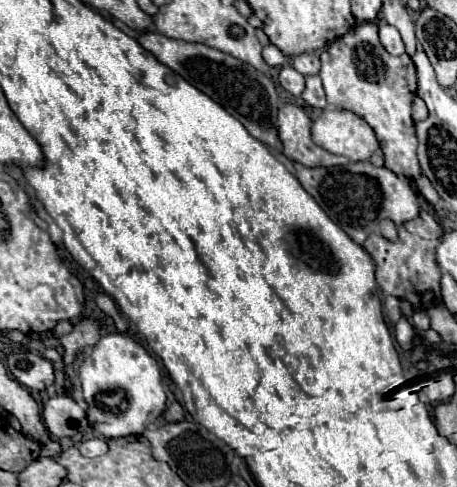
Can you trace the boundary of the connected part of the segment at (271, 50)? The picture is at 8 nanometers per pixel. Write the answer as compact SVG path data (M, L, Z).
M271 43L263 49L263 59L265 59L265 63L267 63L269 67L277 67L277 65L283 65L283 63L287 61L285 55L281 53L281 49L275 47L275 45L271 45Z

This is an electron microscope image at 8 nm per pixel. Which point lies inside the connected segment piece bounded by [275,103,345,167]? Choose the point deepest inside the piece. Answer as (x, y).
(294, 127)

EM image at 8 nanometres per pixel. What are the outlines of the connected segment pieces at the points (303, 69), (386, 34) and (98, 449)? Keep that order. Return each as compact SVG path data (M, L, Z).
M303 53L291 59L291 65L301 73L301 75L317 75L321 69L321 61L315 53Z
M381 23L379 25L379 39L391 55L403 55L405 53L405 45L403 45L401 35L395 27L389 27L387 23Z
M93 437L93 439L87 439L79 445L79 451L81 455L85 457L99 457L99 455L105 455L107 451L107 441L105 439L99 439L99 437Z

